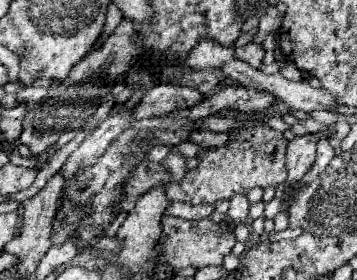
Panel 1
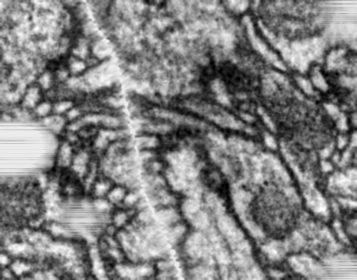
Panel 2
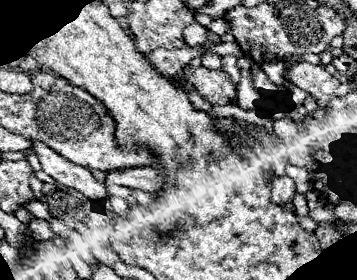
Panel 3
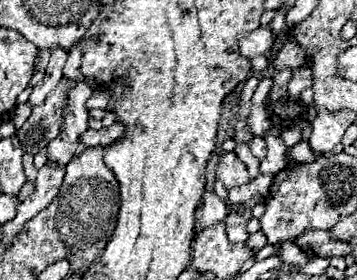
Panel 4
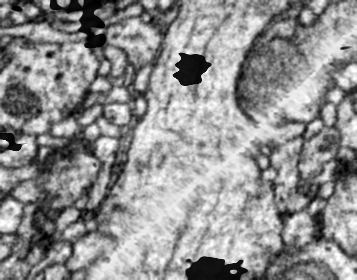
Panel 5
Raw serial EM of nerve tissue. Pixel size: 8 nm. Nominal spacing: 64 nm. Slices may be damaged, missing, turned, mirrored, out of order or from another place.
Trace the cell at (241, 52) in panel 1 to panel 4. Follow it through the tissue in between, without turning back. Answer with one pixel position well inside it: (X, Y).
(256, 44)

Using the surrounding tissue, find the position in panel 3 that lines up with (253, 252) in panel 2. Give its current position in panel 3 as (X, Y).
(67, 73)

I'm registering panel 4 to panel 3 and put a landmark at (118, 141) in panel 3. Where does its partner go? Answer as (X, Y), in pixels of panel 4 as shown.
(115, 161)

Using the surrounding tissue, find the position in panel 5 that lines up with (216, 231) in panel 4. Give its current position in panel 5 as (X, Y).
(140, 61)

